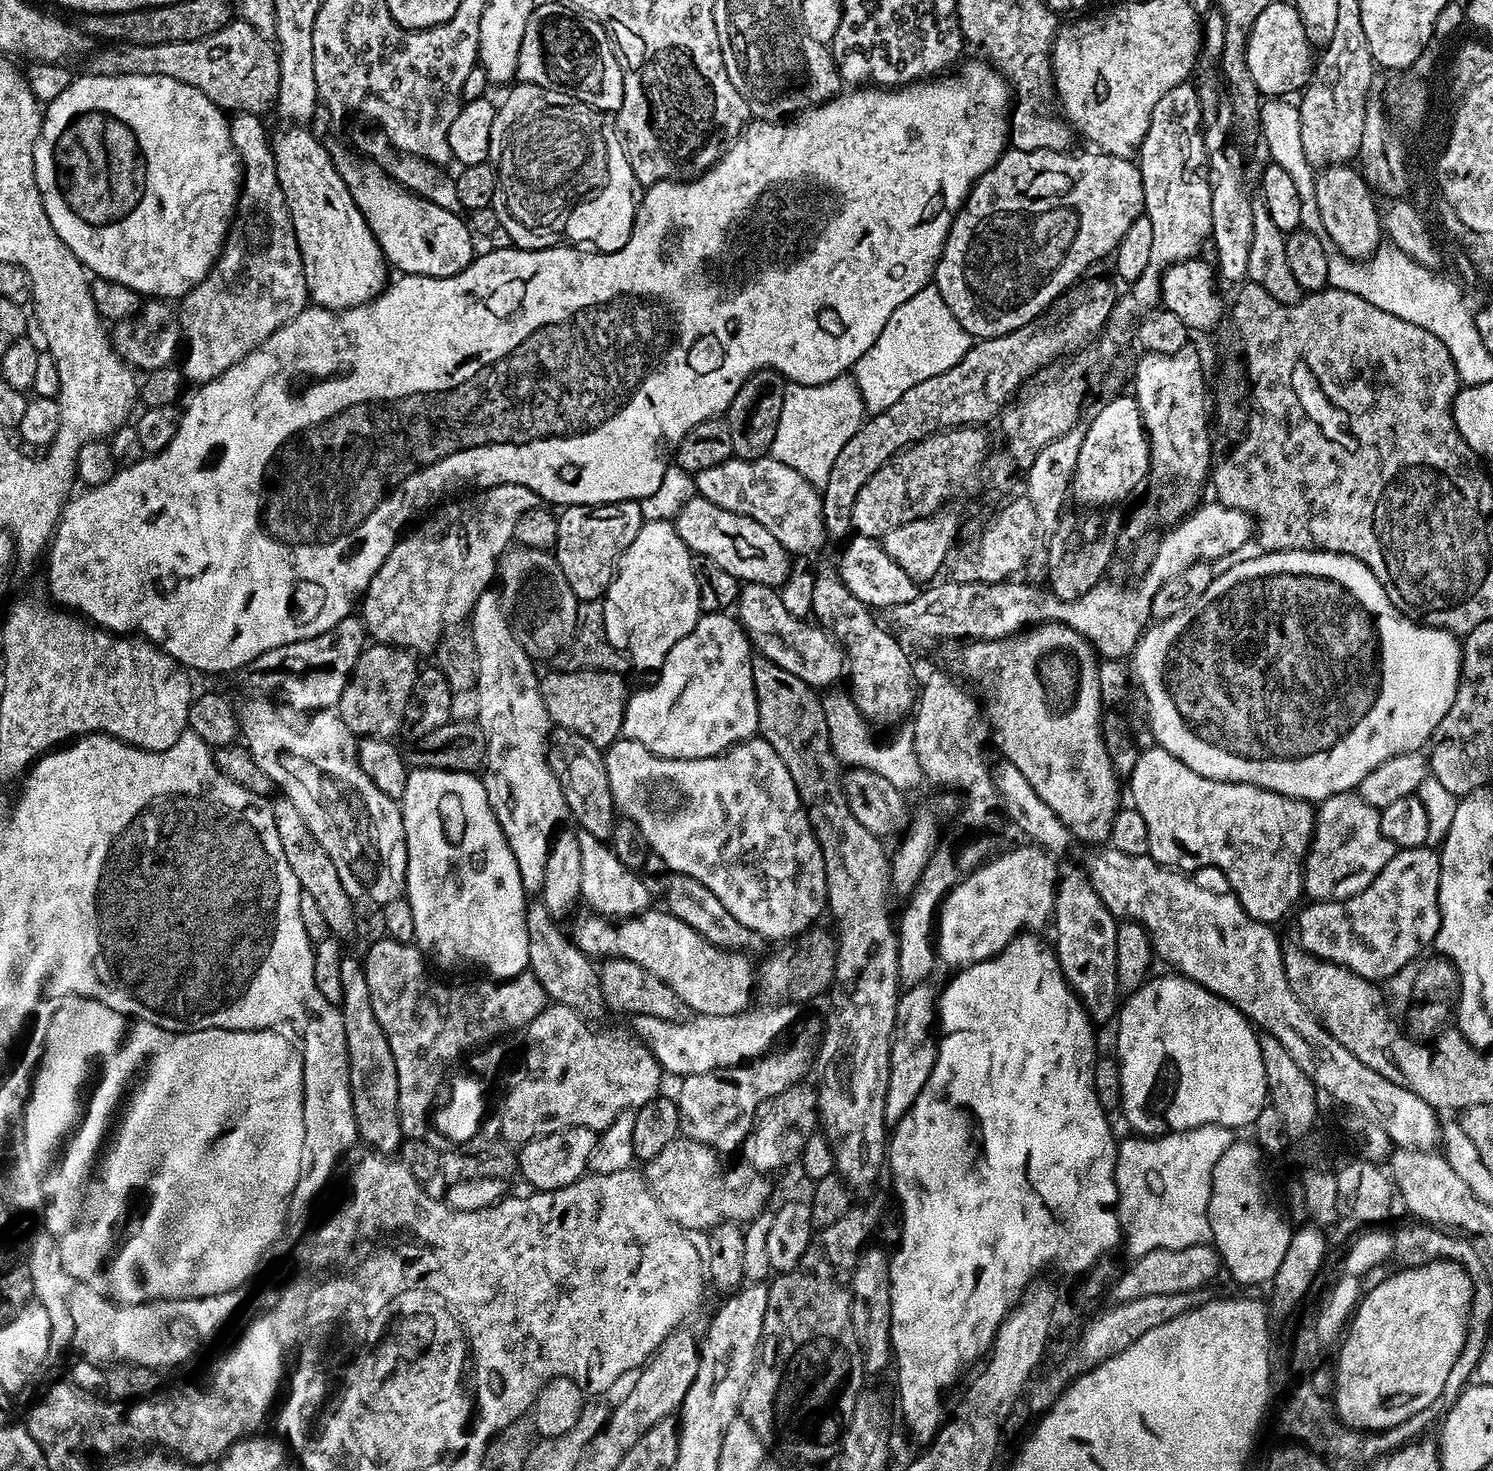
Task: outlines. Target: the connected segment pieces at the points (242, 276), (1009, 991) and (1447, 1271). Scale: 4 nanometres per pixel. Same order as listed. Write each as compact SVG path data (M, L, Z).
M237 112L231 117L228 129L242 165L238 211L215 266L178 304L183 344L182 360L184 356L182 371L185 381L192 383L193 380L193 385L196 386L209 384L214 378L230 370L230 366L262 346L262 342L266 342L270 334L298 318L298 314L302 314L302 310L310 304L302 254L298 250L298 238L294 234L288 203L278 182L276 155L272 153L270 132L264 129L260 120L263 119L254 112Z
M1024 934L1019 938L1010 941L998 955L992 956L988 960L983 960L977 964L972 964L969 968L957 971L955 973L956 980L952 980L948 984L948 988L939 989L938 992L938 1043L936 1046L936 1061L934 1062L932 1073L929 1080L925 1084L925 1088L918 1094L917 1101L909 1108L909 1112L901 1118L900 1122L891 1129L890 1139L886 1144L886 1168L892 1171L892 1184L896 1187L896 1196L900 1199L900 1212L904 1215L904 1233L900 1236L900 1249L890 1256L890 1302L892 1303L892 1325L890 1326L890 1334L892 1335L892 1355L896 1368L896 1384L900 1387L900 1408L904 1411L904 1420L908 1423L908 1428L912 1431L914 1439L920 1443L920 1446L927 1446L932 1443L935 1438L937 1429L939 1429L942 1421L945 1419L946 1411L940 1405L940 1388L948 1388L980 1355L983 1357L985 1353L991 1349L993 1342L996 1340L996 1331L1000 1328L1000 1324L1007 1318L1008 1313L1020 1303L1020 1298L1024 1291L1028 1289L1029 1284L1037 1279L1036 1276L1043 1270L1047 1264L1056 1264L1056 1268L1060 1272L1065 1272L1068 1276L1079 1277L1081 1274L1087 1274L1101 1263L1100 1260L1107 1252L1112 1252L1116 1248L1116 1235L1121 1235L1122 1225L1118 1215L1117 1199L1116 1199L1116 1150L1118 1147L1117 1137L1112 1137L1112 1128L1108 1125L1110 1120L1109 1113L1098 1102L1098 1094L1092 1091L1092 1066L1094 1063L1094 1055L1092 1056L1092 1039L1095 1038L1096 1032L1094 1021L1091 1016L1084 1011L1083 1004L1075 996L1072 989L1069 988L1064 980L1064 975L1060 969L1060 963L1056 957L1055 951L1051 947L1044 948L1044 944L1039 940L1039 935Z
M1436 1260L1428 1264L1423 1264L1417 1268L1400 1268L1388 1274L1380 1285L1367 1289L1363 1293L1362 1299L1355 1307L1354 1315L1346 1328L1346 1335L1343 1337L1344 1345L1340 1348L1340 1353L1336 1356L1336 1368L1334 1367L1334 1412L1342 1424L1348 1427L1363 1430L1365 1433L1376 1433L1396 1428L1400 1423L1406 1422L1408 1418L1414 1417L1435 1405L1436 1399L1442 1393L1442 1388L1449 1376L1451 1364L1456 1362L1459 1356L1461 1344L1466 1342L1468 1330L1468 1317L1471 1312L1470 1283L1468 1272L1463 1266L1455 1264L1454 1261Z

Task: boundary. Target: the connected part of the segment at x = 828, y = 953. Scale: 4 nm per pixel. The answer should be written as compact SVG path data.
M813 926L799 936L781 943L780 948L764 965L759 965L754 980L754 992L765 1005L795 1004L803 1006L807 1000L816 1000L832 986L836 969L837 937L821 926Z

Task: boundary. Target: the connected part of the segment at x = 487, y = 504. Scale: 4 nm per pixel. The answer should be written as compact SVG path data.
M495 484L492 488L481 488L473 493L473 496L464 496L453 504L441 503L428 514L433 516L425 515L411 531L401 535L386 562L378 566L378 574L374 574L362 597L364 627L375 643L393 644L396 648L407 648L416 654L435 653L444 633L463 625L460 623L471 617L480 595L489 591L491 584L488 583L497 579L498 561L514 540L515 522L526 510L541 507L542 504L534 490L517 484Z

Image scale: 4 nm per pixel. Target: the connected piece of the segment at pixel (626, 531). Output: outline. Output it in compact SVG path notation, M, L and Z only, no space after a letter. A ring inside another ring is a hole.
M638 500L581 502L567 505L559 513L554 555L558 566L562 566L562 574L566 574L566 582L570 582L570 590L574 590L577 601L598 600L607 593L610 582L616 574L616 565L620 563L626 546L630 546L630 542L634 542L638 530L645 523L644 509L641 501Z

